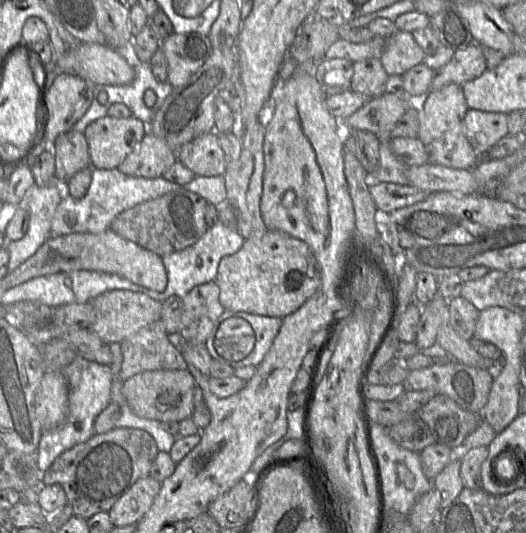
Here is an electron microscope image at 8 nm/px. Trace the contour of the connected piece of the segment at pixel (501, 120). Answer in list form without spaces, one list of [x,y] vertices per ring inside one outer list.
[[[468,109],[463,134],[479,157],[508,134],[508,114]]]

